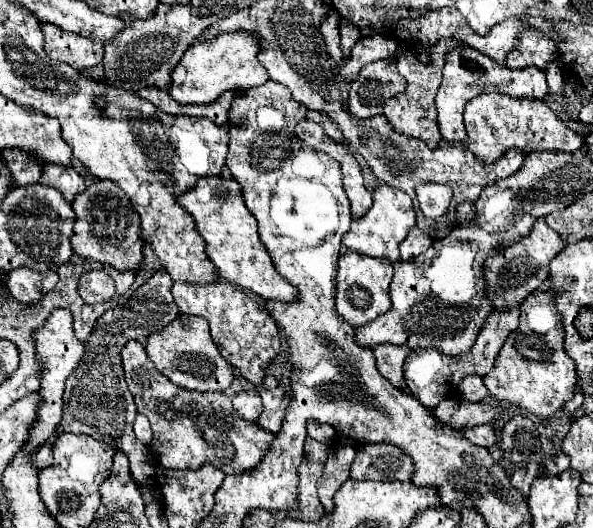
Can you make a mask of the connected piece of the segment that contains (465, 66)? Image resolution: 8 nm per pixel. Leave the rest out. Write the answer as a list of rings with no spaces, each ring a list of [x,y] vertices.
[[[463,47],[457,51],[447,53],[445,57],[445,69],[442,71],[442,81],[439,93],[435,97],[435,105],[439,111],[439,127],[445,141],[463,141],[465,139],[465,125],[463,125],[463,107],[469,99],[481,93],[505,93],[511,97],[535,97],[543,99],[547,93],[547,81],[545,71],[537,67],[525,67],[525,69],[509,69],[505,65],[497,65],[487,55]]]

